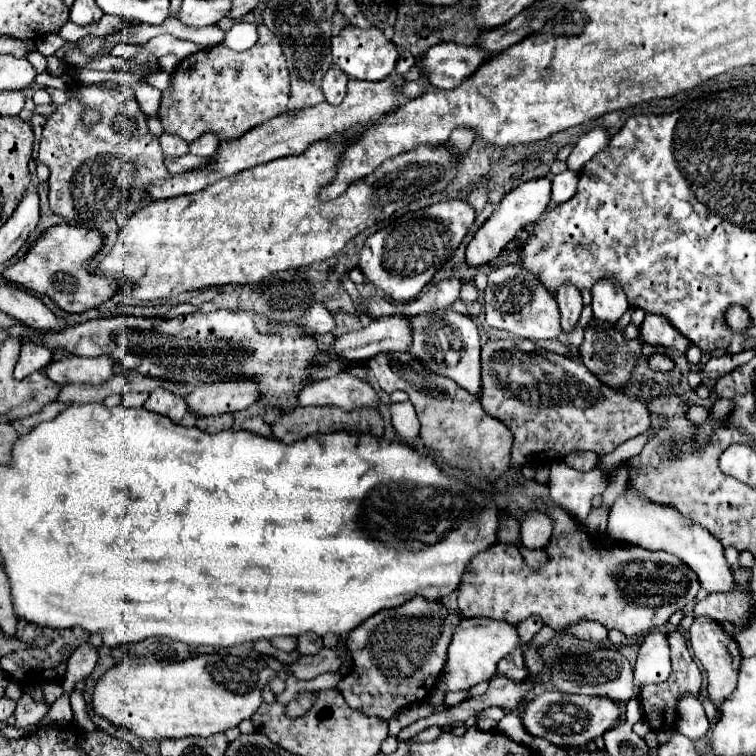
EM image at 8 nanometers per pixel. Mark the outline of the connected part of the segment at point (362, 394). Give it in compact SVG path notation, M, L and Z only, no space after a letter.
M349 372L307 384L299 394L299 402L301 406L337 406L343 410L377 410L381 406L377 390L369 382L349 376Z

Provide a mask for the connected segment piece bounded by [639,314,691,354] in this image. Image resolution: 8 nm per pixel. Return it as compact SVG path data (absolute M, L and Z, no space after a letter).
M647 314L639 330L641 330L639 340L649 346L671 348L681 354L685 354L687 348L691 346L691 342L685 336L681 336L663 316L657 316L657 314Z

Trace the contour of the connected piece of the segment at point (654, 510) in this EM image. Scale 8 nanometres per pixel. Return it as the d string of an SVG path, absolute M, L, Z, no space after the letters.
M627 486L627 490L611 506L607 534L617 542L629 542L647 550L665 550L675 554L689 568L693 568L699 584L707 592L729 592L735 586L731 568L727 566L723 556L721 542L705 532L705 528L701 528L699 524L693 524L693 520L689 520L687 516L681 516L675 508L643 502L641 496L637 496L637 488Z

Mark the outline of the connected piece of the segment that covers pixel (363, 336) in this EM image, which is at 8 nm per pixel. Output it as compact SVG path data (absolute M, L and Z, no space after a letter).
M387 316L357 332L339 336L331 354L345 360L369 360L369 356L377 356L377 352L405 352L409 344L409 320L401 316Z

